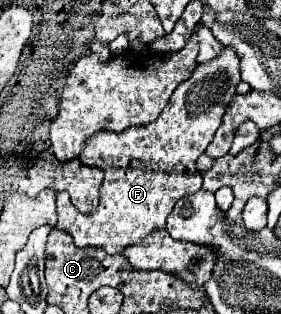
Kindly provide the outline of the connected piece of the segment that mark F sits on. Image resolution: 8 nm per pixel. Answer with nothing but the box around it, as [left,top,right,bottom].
[56,47,240,255]

